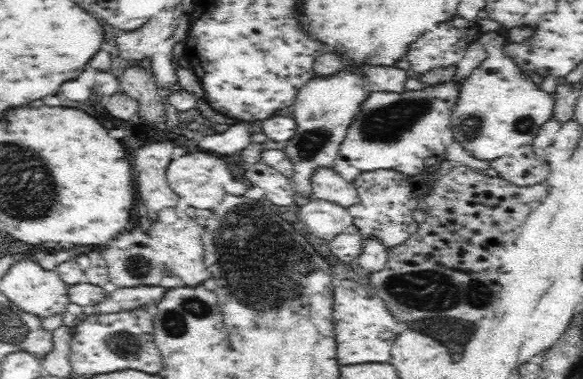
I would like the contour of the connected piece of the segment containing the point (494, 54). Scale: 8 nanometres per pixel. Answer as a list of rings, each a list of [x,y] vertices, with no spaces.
[[[498,32],[479,35],[478,42],[488,52],[488,58],[464,79],[452,108],[453,139],[462,145],[466,155],[489,163],[511,154],[518,146],[530,144],[536,128],[551,117],[552,109],[550,94],[522,78],[513,61],[502,56],[500,43],[504,40]]]

